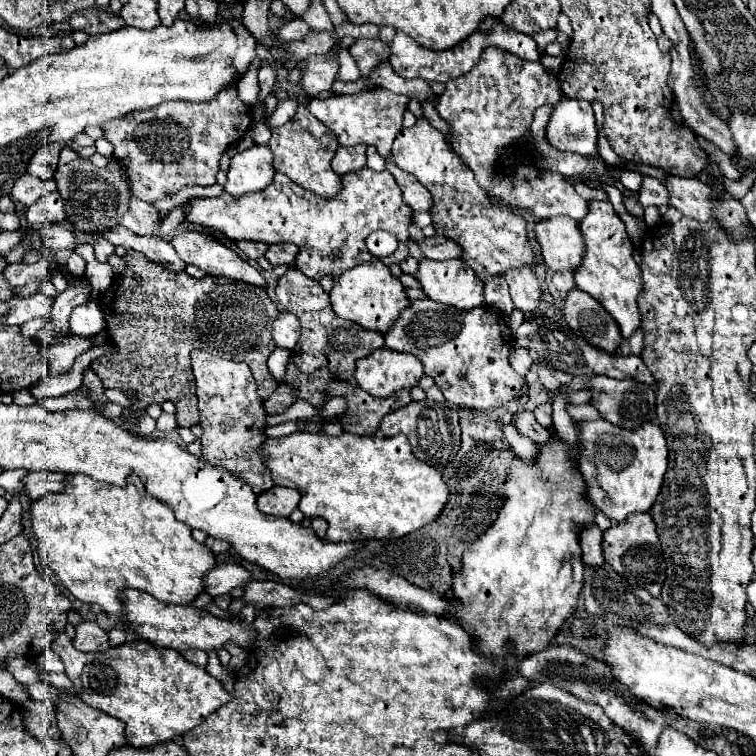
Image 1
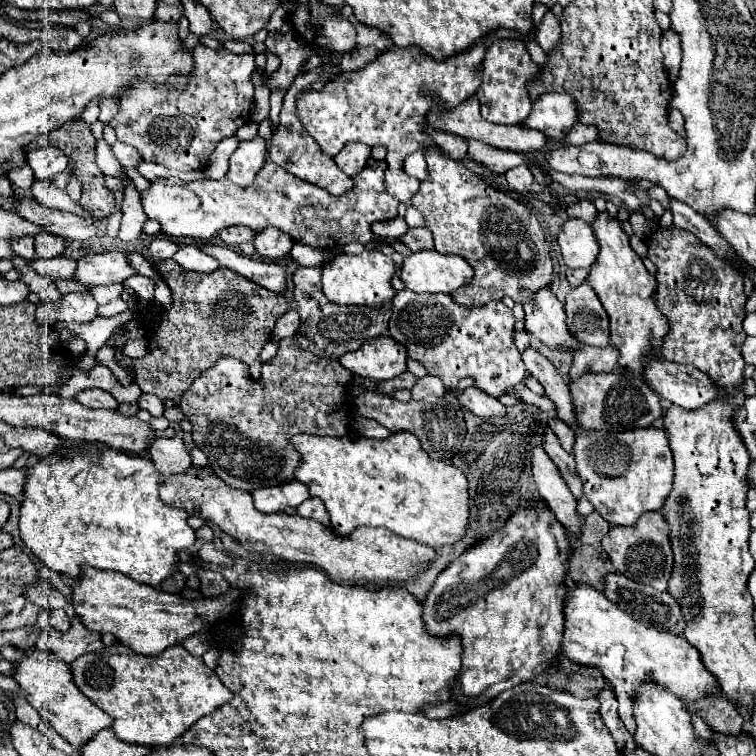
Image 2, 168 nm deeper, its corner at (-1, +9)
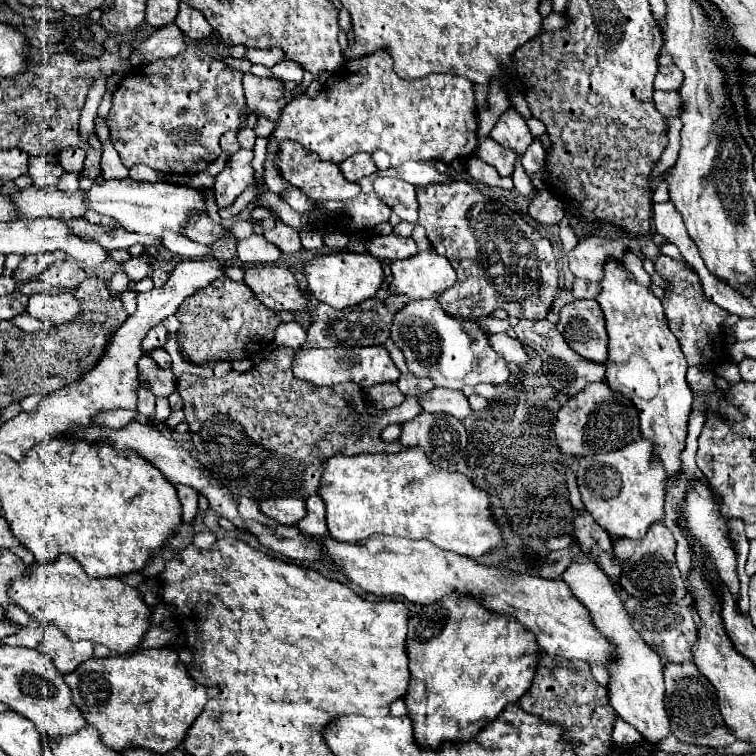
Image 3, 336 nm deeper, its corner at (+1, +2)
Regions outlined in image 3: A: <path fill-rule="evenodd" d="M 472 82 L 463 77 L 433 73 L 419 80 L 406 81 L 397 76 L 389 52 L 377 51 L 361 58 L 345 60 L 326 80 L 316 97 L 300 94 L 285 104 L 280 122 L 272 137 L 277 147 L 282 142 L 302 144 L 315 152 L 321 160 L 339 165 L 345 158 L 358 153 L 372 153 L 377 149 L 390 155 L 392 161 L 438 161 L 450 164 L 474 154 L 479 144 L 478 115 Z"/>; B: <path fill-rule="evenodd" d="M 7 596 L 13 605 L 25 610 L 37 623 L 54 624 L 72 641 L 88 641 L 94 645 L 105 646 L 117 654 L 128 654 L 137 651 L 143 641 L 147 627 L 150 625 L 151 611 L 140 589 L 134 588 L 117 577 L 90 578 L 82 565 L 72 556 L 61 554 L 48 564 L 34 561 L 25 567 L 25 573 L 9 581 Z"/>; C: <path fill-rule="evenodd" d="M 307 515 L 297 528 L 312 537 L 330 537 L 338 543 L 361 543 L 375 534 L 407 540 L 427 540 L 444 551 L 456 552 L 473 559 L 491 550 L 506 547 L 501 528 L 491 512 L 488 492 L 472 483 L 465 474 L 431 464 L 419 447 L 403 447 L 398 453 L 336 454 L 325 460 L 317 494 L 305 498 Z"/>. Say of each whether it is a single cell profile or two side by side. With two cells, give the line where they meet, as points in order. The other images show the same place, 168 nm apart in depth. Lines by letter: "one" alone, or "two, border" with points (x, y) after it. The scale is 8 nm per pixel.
A: one
B: one
C: two, border (318, 493), (325, 507), (325, 524), (329, 536)

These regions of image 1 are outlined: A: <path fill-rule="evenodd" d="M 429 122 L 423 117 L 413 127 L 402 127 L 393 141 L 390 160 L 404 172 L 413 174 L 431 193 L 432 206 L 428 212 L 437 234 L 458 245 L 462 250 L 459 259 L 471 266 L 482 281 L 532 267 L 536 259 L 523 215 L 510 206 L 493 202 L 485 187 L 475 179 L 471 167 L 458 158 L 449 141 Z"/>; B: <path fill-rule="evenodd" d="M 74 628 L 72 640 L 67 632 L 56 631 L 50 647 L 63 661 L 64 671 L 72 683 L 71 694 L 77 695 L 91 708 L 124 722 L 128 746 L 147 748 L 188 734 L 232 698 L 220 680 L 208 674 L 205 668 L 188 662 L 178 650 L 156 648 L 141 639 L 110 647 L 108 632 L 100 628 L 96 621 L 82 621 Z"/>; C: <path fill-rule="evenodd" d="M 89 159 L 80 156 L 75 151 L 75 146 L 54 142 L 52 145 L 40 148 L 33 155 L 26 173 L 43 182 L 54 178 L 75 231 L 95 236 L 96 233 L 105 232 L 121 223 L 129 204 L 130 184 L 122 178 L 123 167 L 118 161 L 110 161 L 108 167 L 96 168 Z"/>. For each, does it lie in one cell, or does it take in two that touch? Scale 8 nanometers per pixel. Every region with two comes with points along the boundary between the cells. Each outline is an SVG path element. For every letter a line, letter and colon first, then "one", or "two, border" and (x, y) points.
A: one
B: two, border (72, 640), (71, 642), (80, 651), (103, 651), (110, 647)
C: two, border (62, 145), (58, 161), (54, 177)

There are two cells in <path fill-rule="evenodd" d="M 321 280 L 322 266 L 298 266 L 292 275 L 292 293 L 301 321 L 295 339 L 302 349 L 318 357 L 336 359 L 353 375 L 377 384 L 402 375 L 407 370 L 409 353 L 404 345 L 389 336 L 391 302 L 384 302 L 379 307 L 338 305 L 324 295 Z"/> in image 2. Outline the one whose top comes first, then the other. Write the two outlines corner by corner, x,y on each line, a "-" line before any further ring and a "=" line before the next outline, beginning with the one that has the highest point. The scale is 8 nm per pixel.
298,266
292,275
294,303
300,316
300,327
295,339
305,351
318,357
339,359
341,354
359,349
364,341
381,335
389,335
391,302
379,307
338,305
322,292
322,266
=
381,335
364,341
355,351
341,354
337,361
353,375
378,384
402,375
407,370
408,359
409,353
404,345
389,335

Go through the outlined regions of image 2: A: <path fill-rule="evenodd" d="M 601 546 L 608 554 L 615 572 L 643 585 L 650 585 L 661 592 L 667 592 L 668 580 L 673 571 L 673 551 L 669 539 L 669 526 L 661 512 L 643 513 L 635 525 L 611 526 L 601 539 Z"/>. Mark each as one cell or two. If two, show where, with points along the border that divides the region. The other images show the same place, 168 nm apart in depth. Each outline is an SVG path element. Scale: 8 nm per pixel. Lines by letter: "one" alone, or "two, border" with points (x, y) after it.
A: one

